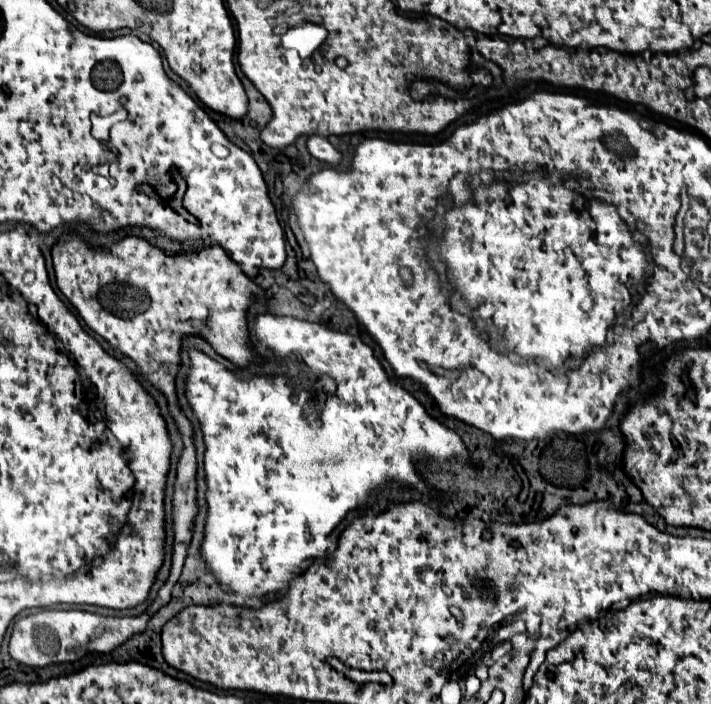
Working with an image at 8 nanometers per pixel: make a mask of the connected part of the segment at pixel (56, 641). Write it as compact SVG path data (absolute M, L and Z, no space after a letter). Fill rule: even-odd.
M177 543L173 548L172 566L165 584L160 588L152 604L144 614L140 616L100 616L84 610L40 610L36 614L28 614L20 618L12 628L10 638L10 656L26 666L48 666L58 662L76 662L88 652L112 652L116 646L124 644L132 634L138 634L146 628L146 622L160 608L165 606L172 597L172 589L182 573L185 558L187 556L187 545ZM108 636L108 638L98 638Z

